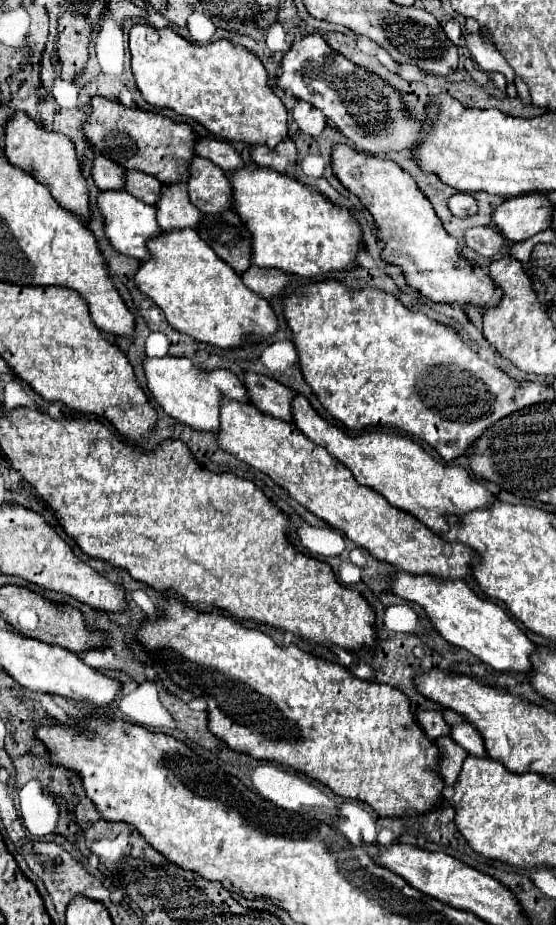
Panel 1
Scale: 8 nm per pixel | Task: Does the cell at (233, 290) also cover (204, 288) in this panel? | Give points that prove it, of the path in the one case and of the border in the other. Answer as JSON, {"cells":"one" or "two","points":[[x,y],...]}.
{"cells":"one","points":[[219,283]]}

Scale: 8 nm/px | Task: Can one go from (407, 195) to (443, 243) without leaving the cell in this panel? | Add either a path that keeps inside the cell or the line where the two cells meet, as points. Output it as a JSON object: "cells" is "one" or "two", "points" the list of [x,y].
{"cells":"one","points":[[419,227]]}

